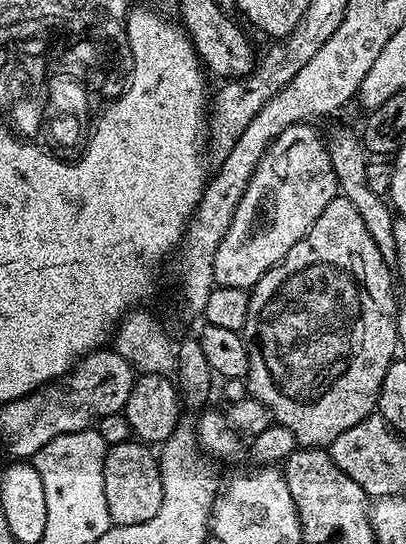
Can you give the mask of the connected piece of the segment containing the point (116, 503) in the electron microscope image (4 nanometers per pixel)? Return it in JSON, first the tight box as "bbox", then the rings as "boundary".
{"bbox":[104,438,162,525],"boundary":[[[132,438],[112,444],[104,456],[104,493],[113,525],[150,522],[158,514],[158,506],[162,506],[162,474],[157,453],[147,443]]]}

